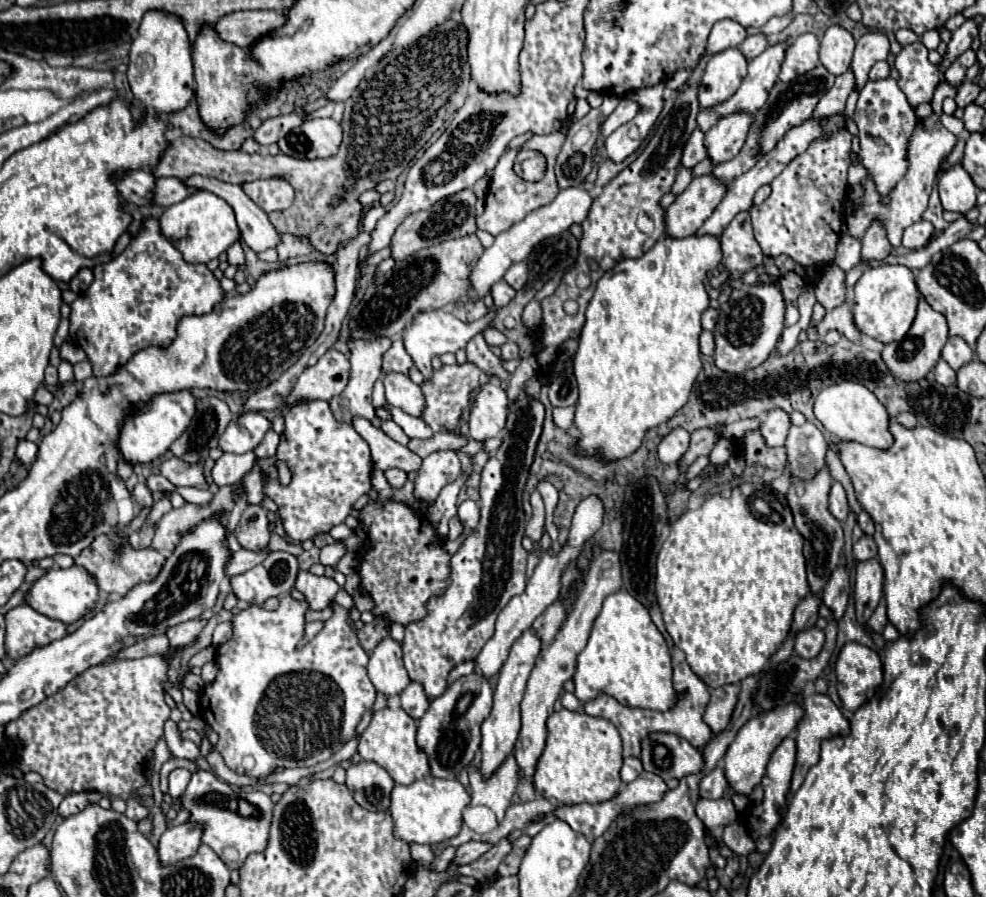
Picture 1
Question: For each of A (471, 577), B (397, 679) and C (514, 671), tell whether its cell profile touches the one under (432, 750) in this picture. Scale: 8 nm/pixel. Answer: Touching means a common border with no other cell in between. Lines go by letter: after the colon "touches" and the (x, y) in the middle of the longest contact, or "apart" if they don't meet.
A: touches (440, 694)
B: apart
C: touches (485, 718)

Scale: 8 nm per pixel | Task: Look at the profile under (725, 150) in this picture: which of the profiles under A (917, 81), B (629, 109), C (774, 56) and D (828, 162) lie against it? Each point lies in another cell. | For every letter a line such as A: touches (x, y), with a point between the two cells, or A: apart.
A: apart
B: apart
C: touches (725, 117)
D: apart

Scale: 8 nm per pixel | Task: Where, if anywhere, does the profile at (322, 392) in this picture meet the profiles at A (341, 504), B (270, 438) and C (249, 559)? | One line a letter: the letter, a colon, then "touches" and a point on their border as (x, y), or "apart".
A: touches (318, 399)
B: apart
C: apart

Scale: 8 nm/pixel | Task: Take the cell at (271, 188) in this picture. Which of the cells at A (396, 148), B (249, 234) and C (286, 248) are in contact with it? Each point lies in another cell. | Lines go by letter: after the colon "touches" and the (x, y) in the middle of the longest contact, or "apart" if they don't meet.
A: touches (276, 177)
B: touches (252, 201)
C: apart

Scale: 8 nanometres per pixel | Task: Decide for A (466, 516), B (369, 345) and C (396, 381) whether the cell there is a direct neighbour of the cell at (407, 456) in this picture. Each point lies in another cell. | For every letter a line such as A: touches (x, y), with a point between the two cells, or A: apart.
A: apart
B: touches (359, 415)
C: apart

